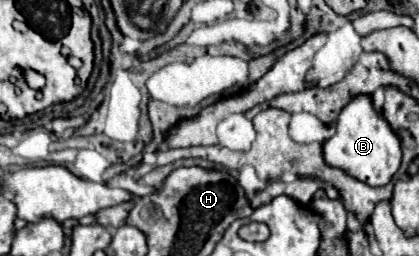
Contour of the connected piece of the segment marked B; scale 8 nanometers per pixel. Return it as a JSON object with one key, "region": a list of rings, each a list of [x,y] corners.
{"region":[[[356,96],[338,116],[336,134],[324,142],[324,160],[328,166],[346,172],[348,176],[380,188],[386,186],[402,164],[400,140],[388,126],[388,122],[376,114],[368,96]]]}

